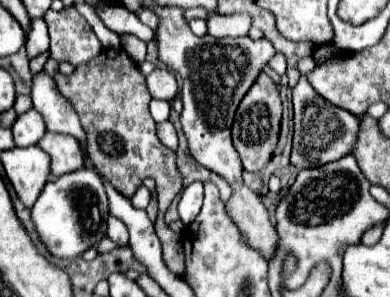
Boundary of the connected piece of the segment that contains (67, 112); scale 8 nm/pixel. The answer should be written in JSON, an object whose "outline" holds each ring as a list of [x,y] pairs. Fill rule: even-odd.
{"outline":[[[43,71],[33,79],[31,99],[33,99],[33,109],[41,113],[43,121],[47,125],[47,131],[73,135],[81,143],[81,149],[85,155],[85,167],[93,169],[93,163],[87,153],[85,131],[79,121],[79,115],[73,111],[71,103],[57,91],[55,81],[49,75],[45,75]]]}

